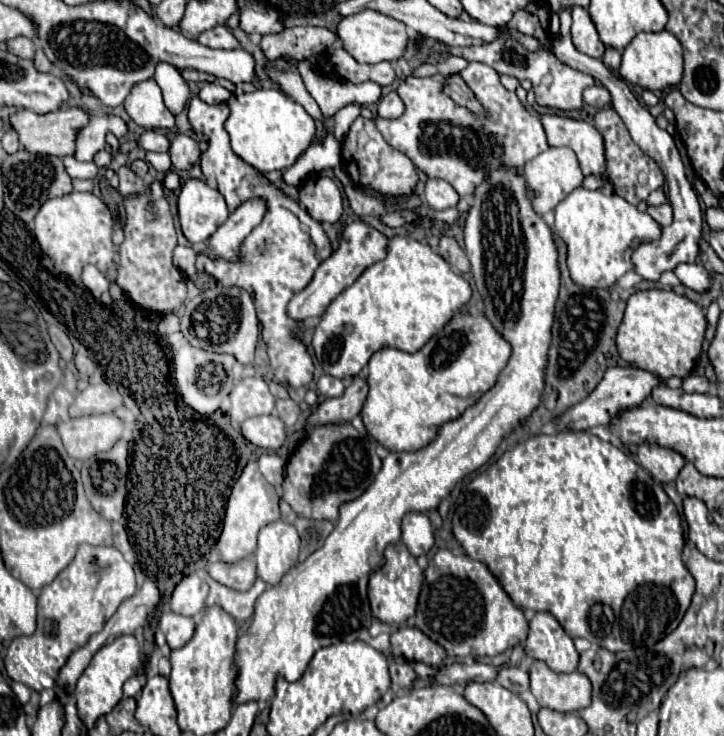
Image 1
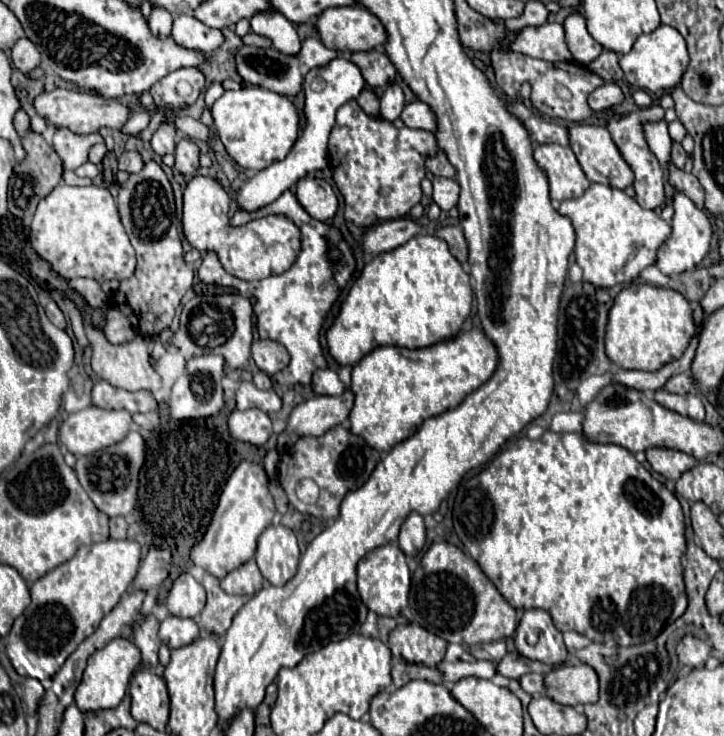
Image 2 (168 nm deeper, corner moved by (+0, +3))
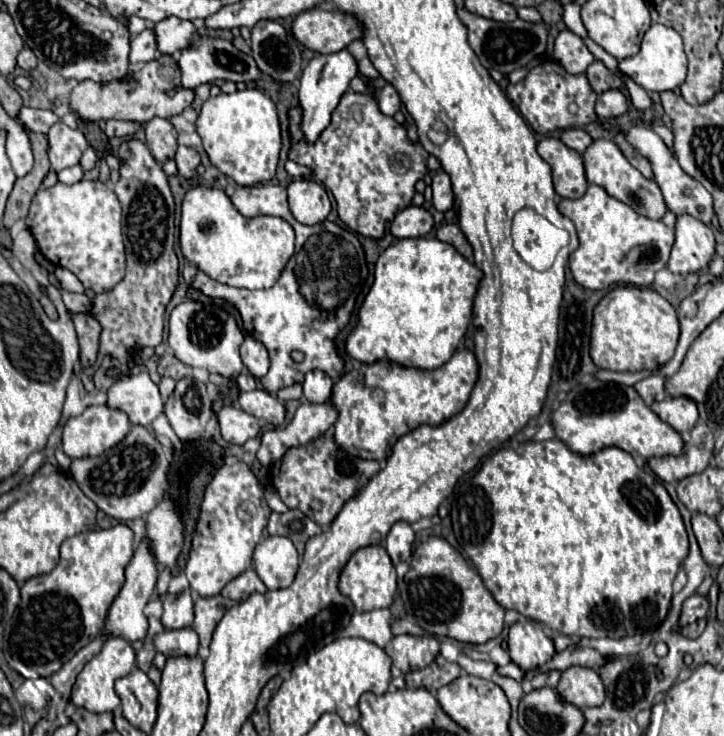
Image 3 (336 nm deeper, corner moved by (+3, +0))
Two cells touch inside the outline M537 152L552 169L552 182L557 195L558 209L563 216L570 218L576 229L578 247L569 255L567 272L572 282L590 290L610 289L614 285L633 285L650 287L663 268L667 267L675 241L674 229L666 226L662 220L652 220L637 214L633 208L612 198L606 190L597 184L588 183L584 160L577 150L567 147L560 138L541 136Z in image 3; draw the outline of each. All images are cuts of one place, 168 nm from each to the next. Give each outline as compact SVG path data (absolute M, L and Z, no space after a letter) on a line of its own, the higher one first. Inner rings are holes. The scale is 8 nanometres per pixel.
M541 136L537 152L552 169L557 198L581 198L588 188L584 160L577 150L567 147L560 138Z
M588 183L581 198L563 198L557 200L558 209L563 216L570 218L576 229L578 247L569 255L567 272L572 282L590 290L610 289L614 285L633 285L650 287L663 268L667 267L675 241L674 229L666 226L662 220L652 220L637 214L633 208L612 198L606 190L597 184Z

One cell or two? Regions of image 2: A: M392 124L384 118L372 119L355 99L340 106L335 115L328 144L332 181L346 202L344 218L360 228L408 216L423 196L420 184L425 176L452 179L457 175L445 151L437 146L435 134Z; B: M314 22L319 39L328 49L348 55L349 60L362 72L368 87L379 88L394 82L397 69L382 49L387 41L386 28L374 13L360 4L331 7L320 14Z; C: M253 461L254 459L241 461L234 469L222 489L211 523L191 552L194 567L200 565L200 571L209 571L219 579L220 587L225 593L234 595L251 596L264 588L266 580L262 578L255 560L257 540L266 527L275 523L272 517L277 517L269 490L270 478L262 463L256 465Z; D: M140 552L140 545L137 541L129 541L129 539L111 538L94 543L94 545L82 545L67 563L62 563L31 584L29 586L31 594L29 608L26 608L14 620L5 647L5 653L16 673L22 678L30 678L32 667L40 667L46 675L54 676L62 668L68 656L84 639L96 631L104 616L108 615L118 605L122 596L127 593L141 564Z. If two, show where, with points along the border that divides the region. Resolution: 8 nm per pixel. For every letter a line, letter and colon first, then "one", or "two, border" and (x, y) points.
A: two, border (437, 146), (434, 152), (424, 159), (425, 169), (428, 174)
B: two, border (381, 49), (354, 51), (348, 55)
C: two, border (254, 558), (245, 560), (219, 579)
D: one

